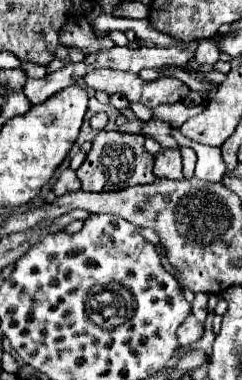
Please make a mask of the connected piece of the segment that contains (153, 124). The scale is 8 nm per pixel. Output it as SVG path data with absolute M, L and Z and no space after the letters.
M152 118L144 124L144 130L142 130L144 136L152 136L154 140L160 142L162 148L178 148L176 140L170 136L170 126L168 122L160 120L160 118Z

